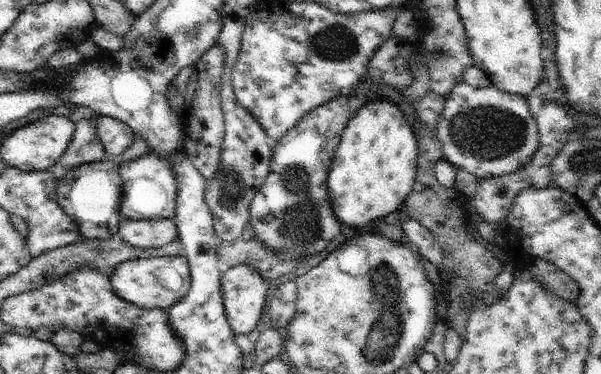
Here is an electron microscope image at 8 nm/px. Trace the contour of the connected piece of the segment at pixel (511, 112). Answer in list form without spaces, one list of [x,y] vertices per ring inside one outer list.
[[[466,82],[455,85],[448,93],[435,132],[443,157],[456,170],[467,171],[479,180],[517,172],[530,163],[541,144],[539,127],[530,114],[526,96],[506,93],[496,86],[475,88]]]

